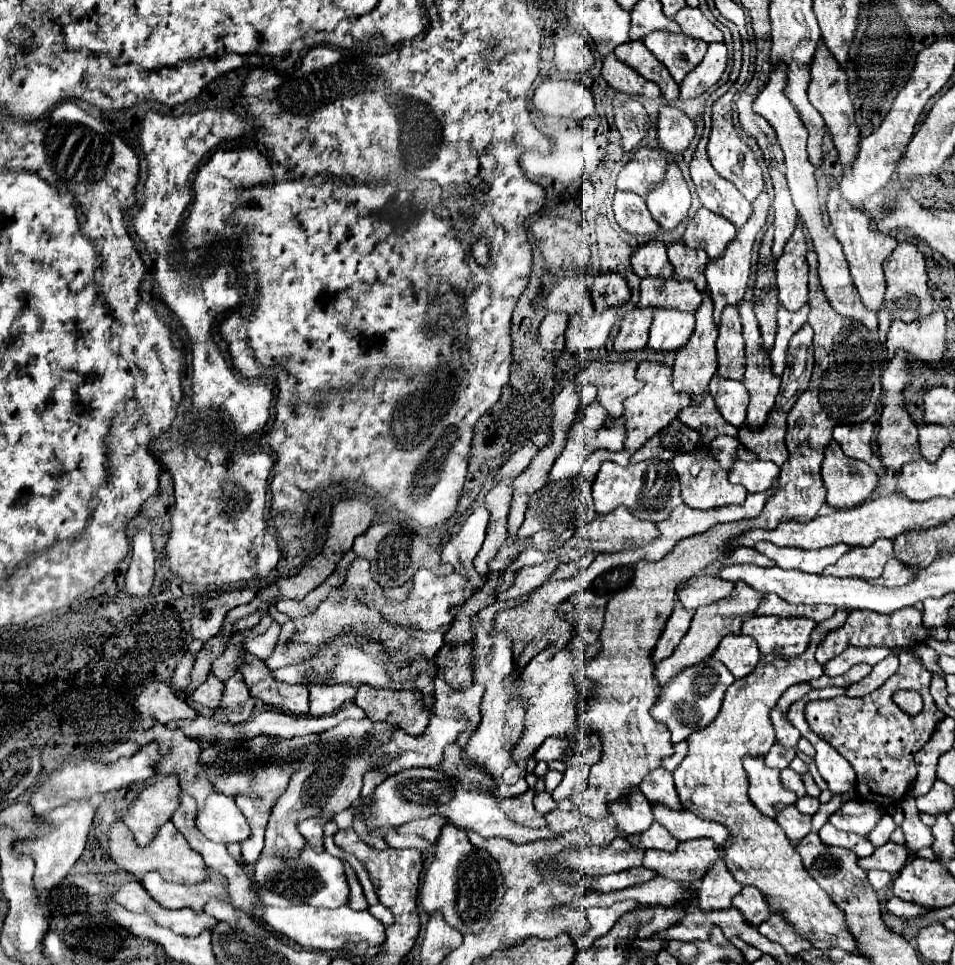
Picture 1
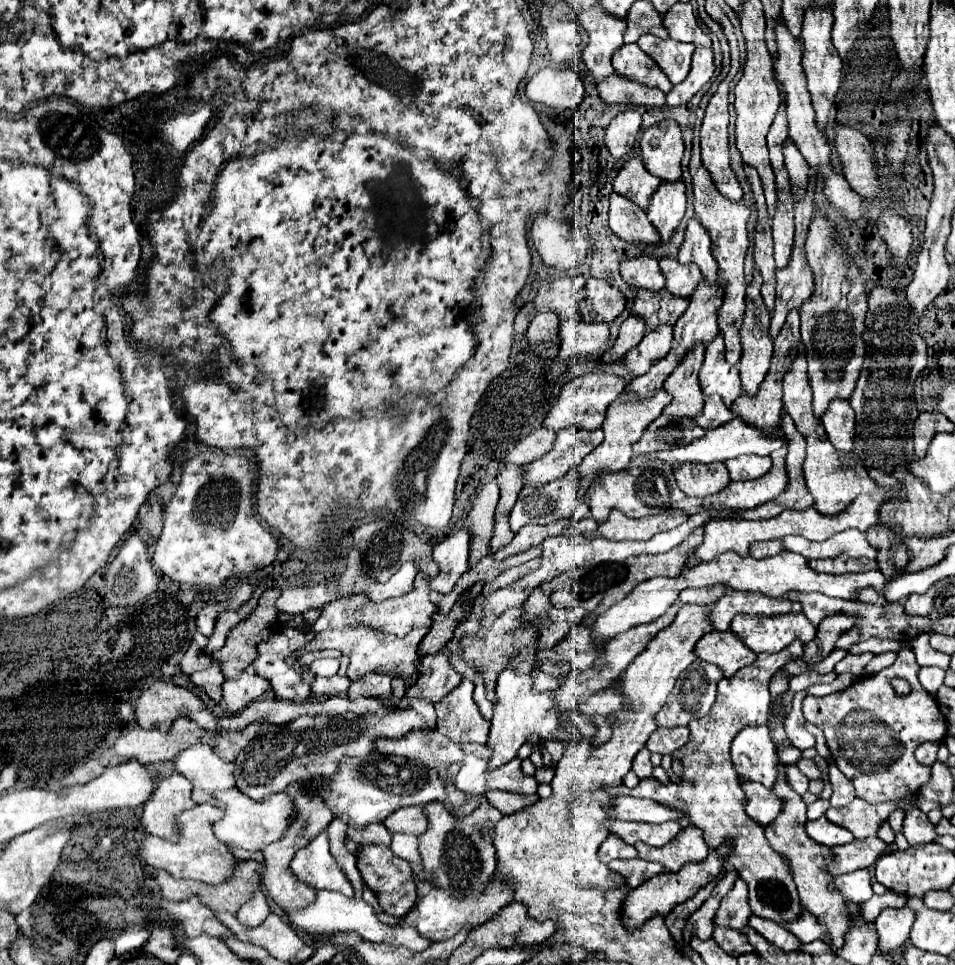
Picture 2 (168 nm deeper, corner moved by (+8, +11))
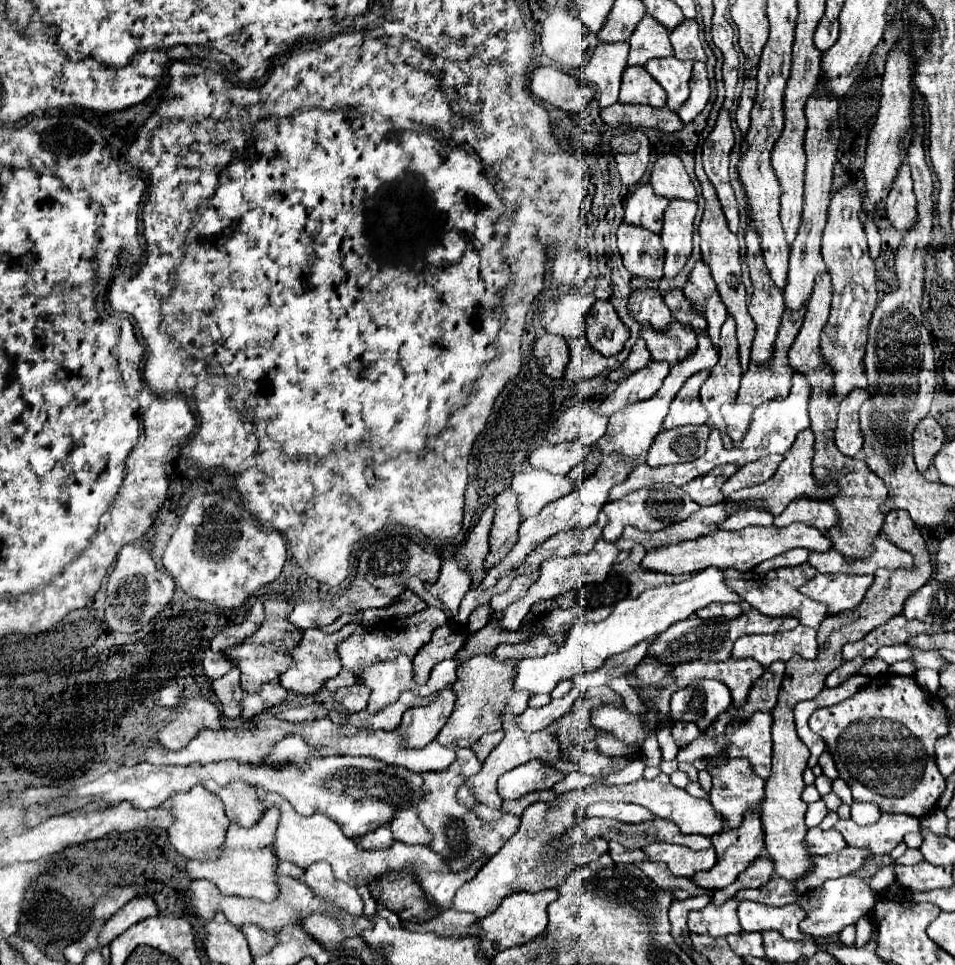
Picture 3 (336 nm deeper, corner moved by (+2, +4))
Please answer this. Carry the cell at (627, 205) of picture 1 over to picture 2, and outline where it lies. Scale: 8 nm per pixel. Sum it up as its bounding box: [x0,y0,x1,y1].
[608,192,660,242]

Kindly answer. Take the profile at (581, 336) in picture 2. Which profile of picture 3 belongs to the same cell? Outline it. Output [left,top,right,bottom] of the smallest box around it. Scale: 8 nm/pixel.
[566,337,630,381]

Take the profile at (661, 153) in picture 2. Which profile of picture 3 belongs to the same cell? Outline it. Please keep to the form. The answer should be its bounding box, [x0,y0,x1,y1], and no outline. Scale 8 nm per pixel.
[650,153,696,199]

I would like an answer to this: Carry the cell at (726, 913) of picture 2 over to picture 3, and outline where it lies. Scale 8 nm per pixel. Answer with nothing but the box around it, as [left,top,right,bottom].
[688,901,740,937]

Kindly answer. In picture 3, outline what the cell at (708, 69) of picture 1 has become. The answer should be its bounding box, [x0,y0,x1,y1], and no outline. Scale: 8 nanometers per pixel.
[678,63,710,123]

